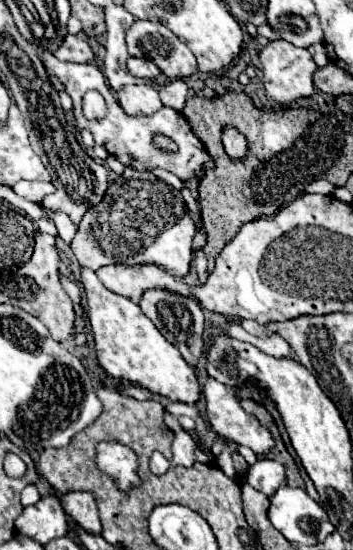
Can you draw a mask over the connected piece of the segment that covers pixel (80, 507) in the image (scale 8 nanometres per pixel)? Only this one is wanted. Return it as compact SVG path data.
M65 492L59 496L63 510L85 530L93 534L101 534L101 522L97 514L95 498L89 492Z

